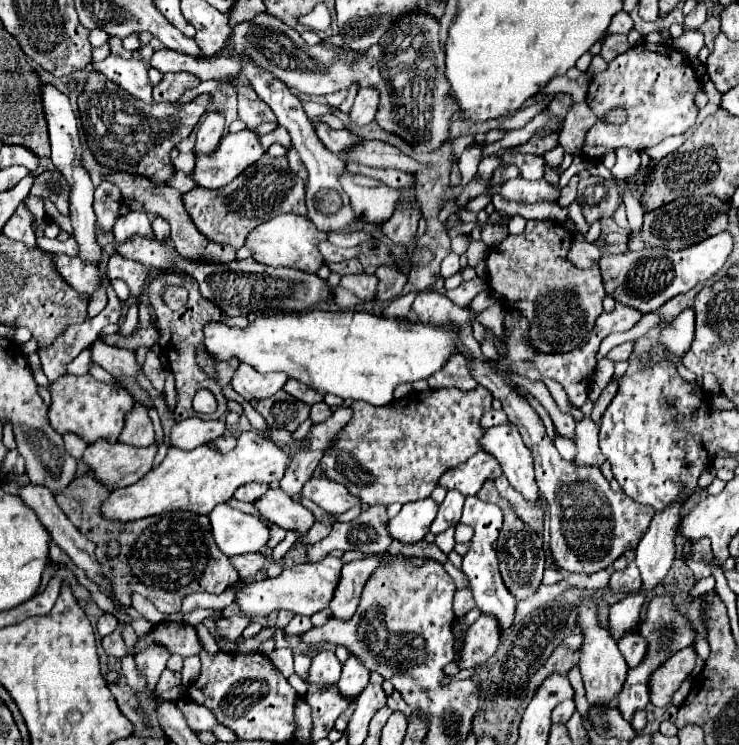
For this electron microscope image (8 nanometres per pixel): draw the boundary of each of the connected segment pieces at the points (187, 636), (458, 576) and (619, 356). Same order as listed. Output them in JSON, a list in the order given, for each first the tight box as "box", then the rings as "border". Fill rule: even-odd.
[{"box":[137,622,203,658],"border":[[[167,622],[157,624],[147,636],[139,636],[137,652],[149,646],[151,642],[159,642],[171,650],[171,654],[179,654],[181,658],[199,654],[203,650],[203,644],[199,642],[195,628],[191,624],[179,624],[179,622]]]},{"box":[443,562,469,588],"border":[[[445,562],[443,566],[445,566],[445,570],[449,572],[449,576],[455,580],[455,586],[457,586],[457,588],[469,588],[469,580],[467,580],[467,576],[465,576],[459,568],[455,568],[451,562]]]},{"box":[607,341,635,362],"border":[[[628,341],[613,348],[608,354],[607,358],[613,362],[627,361],[634,349],[635,343]]]}]

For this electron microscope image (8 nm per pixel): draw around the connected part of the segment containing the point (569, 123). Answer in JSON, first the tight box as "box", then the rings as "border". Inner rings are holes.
{"box":[559,104,597,154],"border":[[[573,104],[573,108],[569,110],[565,118],[561,136],[559,136],[559,144],[565,148],[565,152],[579,154],[583,150],[585,136],[595,122],[597,118],[587,104]]]}

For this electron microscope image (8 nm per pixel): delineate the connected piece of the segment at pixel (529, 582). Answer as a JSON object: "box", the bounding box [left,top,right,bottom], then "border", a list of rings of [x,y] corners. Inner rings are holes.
{"box":[477,482,545,600],"border":[[[485,482],[483,488],[481,488],[481,492],[479,492],[477,496],[481,496],[481,500],[487,500],[487,502],[493,500],[493,502],[503,510],[503,514],[505,514],[503,528],[501,528],[501,536],[499,536],[499,546],[497,546],[497,554],[499,554],[499,570],[501,570],[501,576],[503,576],[507,588],[511,590],[511,594],[517,596],[517,598],[521,600],[521,598],[527,598],[529,594],[533,594],[533,592],[535,592],[533,588],[537,588],[537,586],[541,584],[543,570],[545,570],[543,538],[541,538],[535,530],[531,530],[527,524],[523,524],[523,522],[515,516],[513,508],[511,508],[511,504],[509,504],[507,500],[495,498],[495,496],[493,496],[495,492],[489,490],[491,486],[493,486],[493,484],[487,484],[487,482]],[[487,492],[491,492],[491,494],[487,494]]]}

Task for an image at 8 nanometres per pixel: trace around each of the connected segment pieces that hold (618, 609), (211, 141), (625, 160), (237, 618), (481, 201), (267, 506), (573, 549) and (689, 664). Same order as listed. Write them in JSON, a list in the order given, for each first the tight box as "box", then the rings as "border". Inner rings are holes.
[{"box":[609,594,645,640],"border":[[[635,594],[631,598],[625,598],[617,604],[613,604],[611,614],[609,614],[609,622],[611,622],[611,634],[615,640],[619,640],[625,632],[633,630],[637,632],[637,622],[639,622],[639,610],[645,602],[643,594]]]},{"box":[195,112,225,156],"border":[[[219,112],[207,114],[199,128],[197,128],[197,142],[195,142],[195,156],[207,156],[207,152],[215,152],[219,140],[223,138],[225,132],[225,120]]]},{"box":[613,148,641,178],"border":[[[617,148],[617,162],[613,166],[613,174],[617,178],[629,178],[633,176],[633,172],[637,170],[637,166],[641,164],[641,158],[639,158],[639,152],[637,150],[631,150],[631,148]]]},{"box":[215,614,251,642],"border":[[[233,614],[229,618],[217,618],[215,620],[215,632],[221,640],[227,640],[227,642],[235,642],[241,632],[245,630],[245,626],[251,622],[249,616],[243,616],[243,614]]]},{"box":[457,195,491,213],"border":[[[480,195],[470,201],[465,207],[457,208],[457,211],[470,211],[474,213],[478,213],[480,210],[485,209],[485,207],[491,202],[491,196],[489,195]]]},{"box":[253,488,315,534],"border":[[[269,488],[269,492],[263,494],[259,500],[255,500],[253,506],[259,510],[263,518],[279,524],[285,530],[297,530],[299,534],[307,532],[315,522],[311,510],[297,504],[293,498],[283,494],[279,488],[277,490]]]},{"box":[471,358,655,574],"border":[[[473,358],[471,370],[475,380],[491,390],[495,398],[501,400],[505,414],[511,424],[515,424],[523,436],[525,446],[533,452],[535,458],[535,476],[541,494],[549,502],[551,514],[551,556],[555,564],[567,572],[593,574],[609,568],[627,548],[633,550],[647,530],[655,510],[631,500],[627,494],[617,494],[609,488],[609,482],[603,478],[597,466],[577,466],[567,462],[555,450],[551,438],[545,432],[545,426],[539,414],[531,404],[513,392],[503,376],[493,372],[485,360]]]},{"box":[651,646,697,706],"border":[[[689,646],[673,654],[657,672],[653,672],[651,676],[653,706],[667,706],[671,702],[671,696],[675,694],[675,690],[695,668],[695,660],[697,660],[695,646]]]}]

